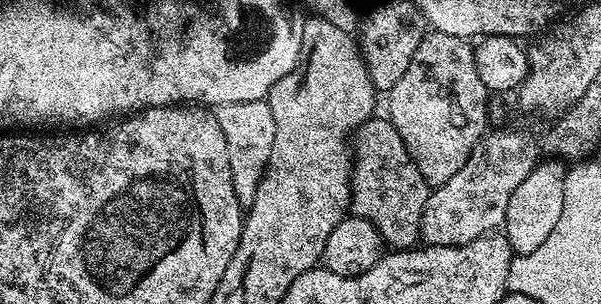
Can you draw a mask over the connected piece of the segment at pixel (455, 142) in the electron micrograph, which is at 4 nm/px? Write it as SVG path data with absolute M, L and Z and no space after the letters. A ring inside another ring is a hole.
M435 30L429 33L429 36L428 33L421 35L420 45L410 66L406 66L402 78L398 78L392 91L387 93L386 116L391 120L394 130L398 130L408 151L408 157L412 159L422 178L428 185L435 186L448 181L464 165L476 143L484 139L486 135L484 126L490 122L488 114L490 93L486 86L482 86L482 78L478 78L472 58L473 45L465 37Z

